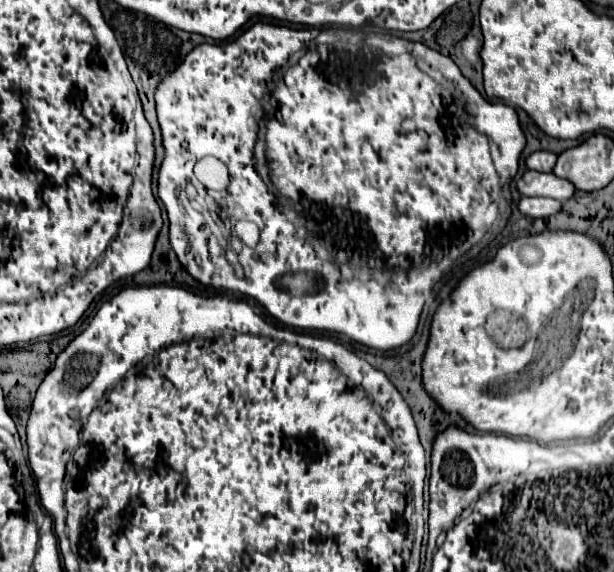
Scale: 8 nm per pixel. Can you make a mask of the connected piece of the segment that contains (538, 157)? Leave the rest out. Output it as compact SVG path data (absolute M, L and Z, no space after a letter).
M533 152L525 160L525 166L529 170L537 170L537 172L551 172L551 168L555 166L555 160L557 160L557 154L553 154L553 152Z

